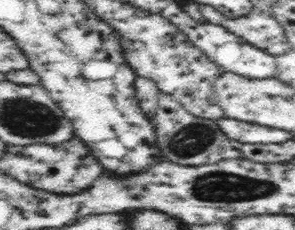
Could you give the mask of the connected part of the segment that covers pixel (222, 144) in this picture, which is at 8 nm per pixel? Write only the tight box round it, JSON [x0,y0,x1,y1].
[153,93,267,165]

